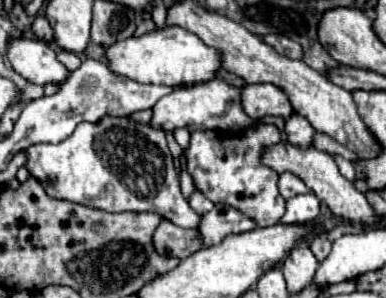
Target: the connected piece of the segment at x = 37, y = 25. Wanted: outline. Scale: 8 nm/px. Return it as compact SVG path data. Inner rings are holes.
M38 16L38 18L34 20L34 24L32 24L32 32L34 32L40 40L44 40L44 42L50 42L52 36L54 36L54 30L52 30L50 22L48 22L46 18L42 18L42 16Z

